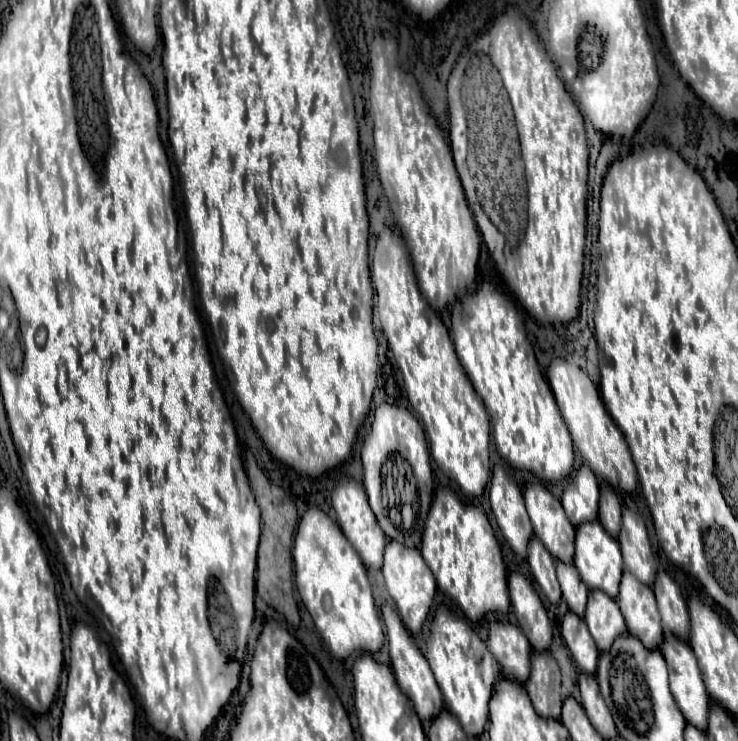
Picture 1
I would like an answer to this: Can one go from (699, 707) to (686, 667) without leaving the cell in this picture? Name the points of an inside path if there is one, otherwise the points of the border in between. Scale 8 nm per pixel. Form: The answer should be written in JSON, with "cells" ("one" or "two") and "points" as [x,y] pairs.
{"cells":"one","points":[[694,675]]}

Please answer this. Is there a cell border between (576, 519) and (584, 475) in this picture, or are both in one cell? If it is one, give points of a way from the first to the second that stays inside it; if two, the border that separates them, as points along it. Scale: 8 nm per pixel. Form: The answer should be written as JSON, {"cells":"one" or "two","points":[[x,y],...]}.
{"cells":"one","points":[[592,509]]}

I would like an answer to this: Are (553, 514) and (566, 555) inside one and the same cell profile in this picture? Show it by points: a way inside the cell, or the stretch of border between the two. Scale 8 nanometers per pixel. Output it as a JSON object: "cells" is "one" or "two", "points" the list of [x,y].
{"cells":"one","points":[[553,534]]}

